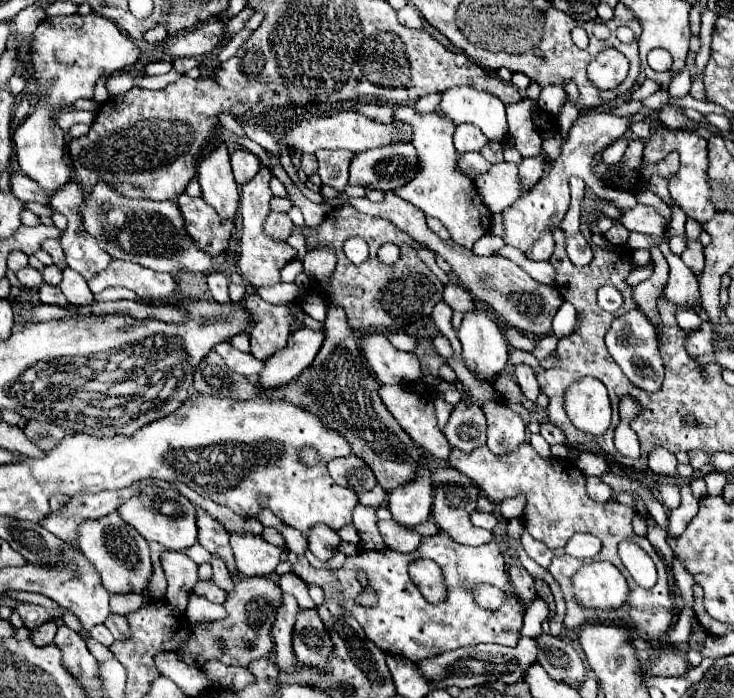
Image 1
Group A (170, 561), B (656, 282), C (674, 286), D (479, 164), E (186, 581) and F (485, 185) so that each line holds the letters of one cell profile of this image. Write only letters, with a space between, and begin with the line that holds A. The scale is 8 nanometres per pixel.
A E
B
C
D
F

